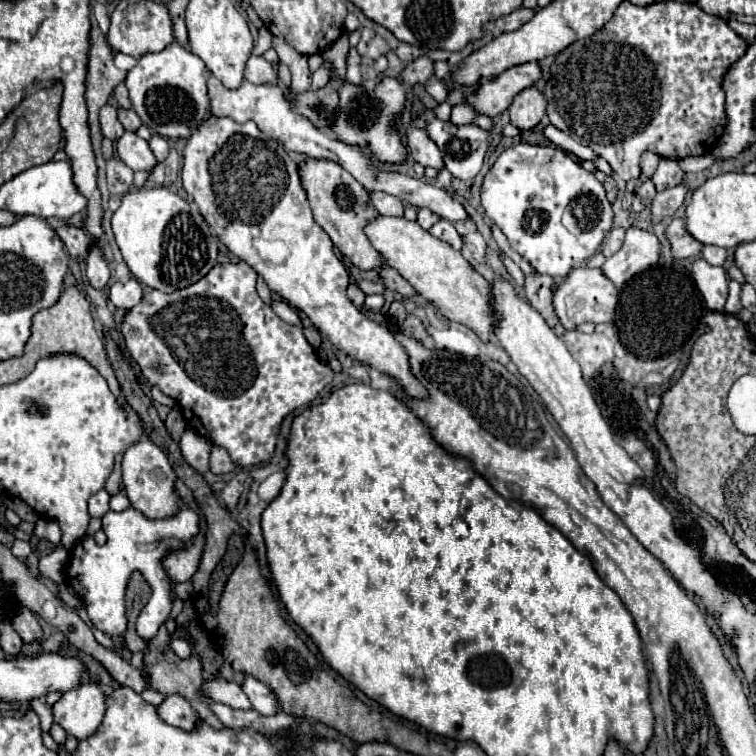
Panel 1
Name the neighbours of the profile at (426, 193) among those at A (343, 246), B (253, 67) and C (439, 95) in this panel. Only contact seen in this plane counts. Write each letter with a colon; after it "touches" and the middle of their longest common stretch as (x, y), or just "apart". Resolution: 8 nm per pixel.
A: touches (343, 168)
B: touches (259, 83)
C: apart

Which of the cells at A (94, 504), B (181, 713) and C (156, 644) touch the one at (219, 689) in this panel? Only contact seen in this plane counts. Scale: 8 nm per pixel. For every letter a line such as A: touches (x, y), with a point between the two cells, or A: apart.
A: apart
B: apart
C: touches (204, 688)

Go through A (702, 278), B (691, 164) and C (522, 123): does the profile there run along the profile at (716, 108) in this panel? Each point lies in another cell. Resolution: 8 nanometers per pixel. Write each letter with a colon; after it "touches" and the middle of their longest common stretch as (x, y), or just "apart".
A: apart
B: touches (694, 155)
C: touches (546, 104)

